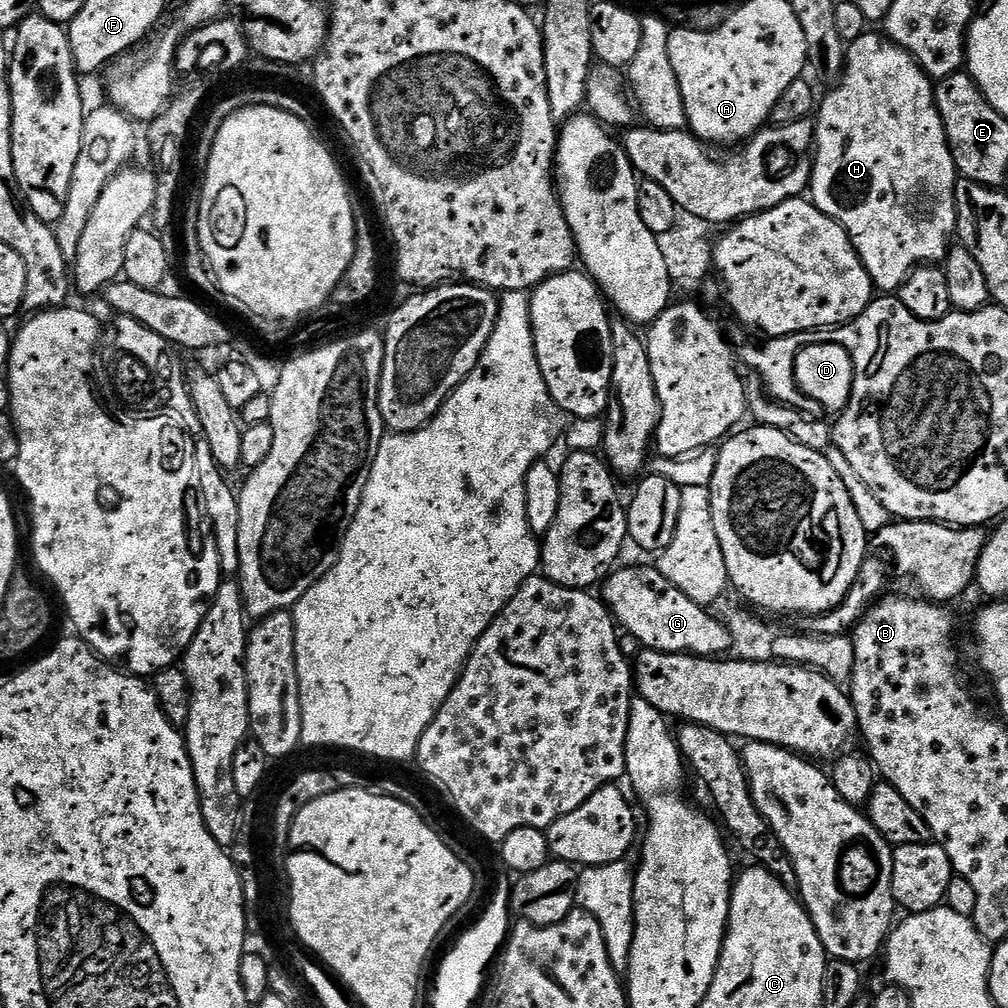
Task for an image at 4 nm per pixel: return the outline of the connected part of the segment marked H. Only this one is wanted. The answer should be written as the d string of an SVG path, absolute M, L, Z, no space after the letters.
M869 30L865 32L862 38L858 38L853 44L847 45L843 73L838 83L833 87L837 88L825 100L823 97L819 101L818 111L814 116L816 147L812 161L810 199L818 210L822 210L822 214L834 218L848 231L850 242L854 246L862 266L866 266L873 285L881 293L892 294L904 285L904 281L915 268L939 265L947 256L948 249L956 236L956 181L958 173L952 151L948 145L940 111L936 109L936 93L933 81L923 72L920 63L909 52L899 48L893 40L888 39L887 35L877 32Z

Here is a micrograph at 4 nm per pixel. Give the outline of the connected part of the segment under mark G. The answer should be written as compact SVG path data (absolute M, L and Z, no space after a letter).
M636 564L633 568L619 568L603 581L602 599L617 625L623 631L625 628L640 646L659 652L687 652L709 658L731 653L732 640L727 626L716 619L705 605L686 598L678 586L661 574L659 567Z

